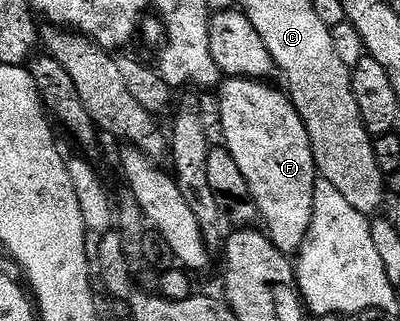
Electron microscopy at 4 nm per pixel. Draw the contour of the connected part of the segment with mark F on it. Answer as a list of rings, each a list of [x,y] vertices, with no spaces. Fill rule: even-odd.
[[[227,78],[221,84],[222,108],[218,115],[222,118],[222,135],[224,146],[232,153],[240,173],[244,173],[244,181],[248,181],[248,189],[252,189],[252,197],[258,206],[258,213],[264,226],[265,234],[288,257],[297,256],[304,245],[304,237],[310,228],[314,216],[314,183],[320,177],[314,165],[314,154],[308,137],[308,129],[300,117],[300,113],[289,101],[270,103],[270,85],[257,79]]]

